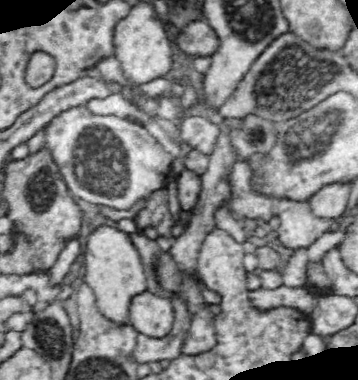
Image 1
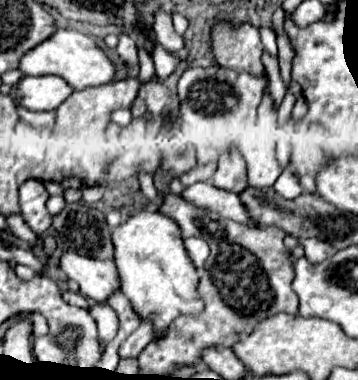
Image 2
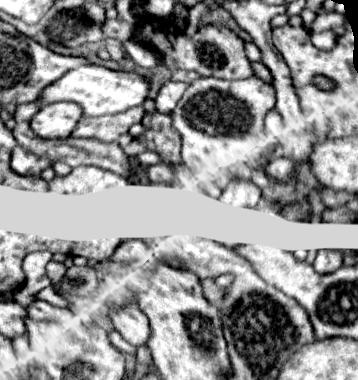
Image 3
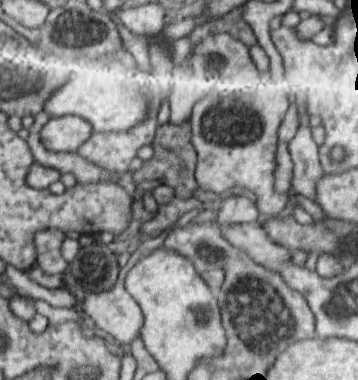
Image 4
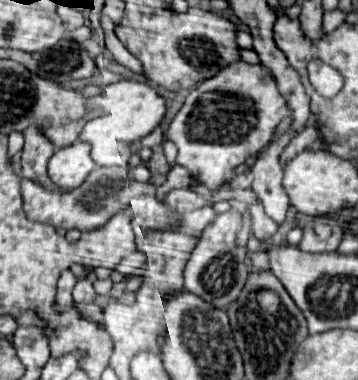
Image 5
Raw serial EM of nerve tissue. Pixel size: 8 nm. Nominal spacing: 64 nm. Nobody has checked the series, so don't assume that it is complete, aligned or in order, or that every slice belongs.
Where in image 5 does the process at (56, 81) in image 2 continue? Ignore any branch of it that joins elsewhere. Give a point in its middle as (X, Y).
(68, 167)

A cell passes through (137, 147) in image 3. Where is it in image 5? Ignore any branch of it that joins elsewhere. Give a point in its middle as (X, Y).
(157, 164)

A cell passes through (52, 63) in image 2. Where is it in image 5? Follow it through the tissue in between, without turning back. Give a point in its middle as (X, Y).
(126, 111)

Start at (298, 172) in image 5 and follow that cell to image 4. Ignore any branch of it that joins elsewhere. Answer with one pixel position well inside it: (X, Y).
(354, 197)

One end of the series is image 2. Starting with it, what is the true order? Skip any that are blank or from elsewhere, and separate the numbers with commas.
2, 4, 3, 1, 5

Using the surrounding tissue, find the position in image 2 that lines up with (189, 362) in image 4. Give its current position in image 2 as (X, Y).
(170, 329)

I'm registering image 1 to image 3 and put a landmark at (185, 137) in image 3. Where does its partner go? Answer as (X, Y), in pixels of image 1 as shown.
(140, 188)

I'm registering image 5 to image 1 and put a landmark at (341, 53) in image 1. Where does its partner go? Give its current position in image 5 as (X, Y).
(277, 378)

